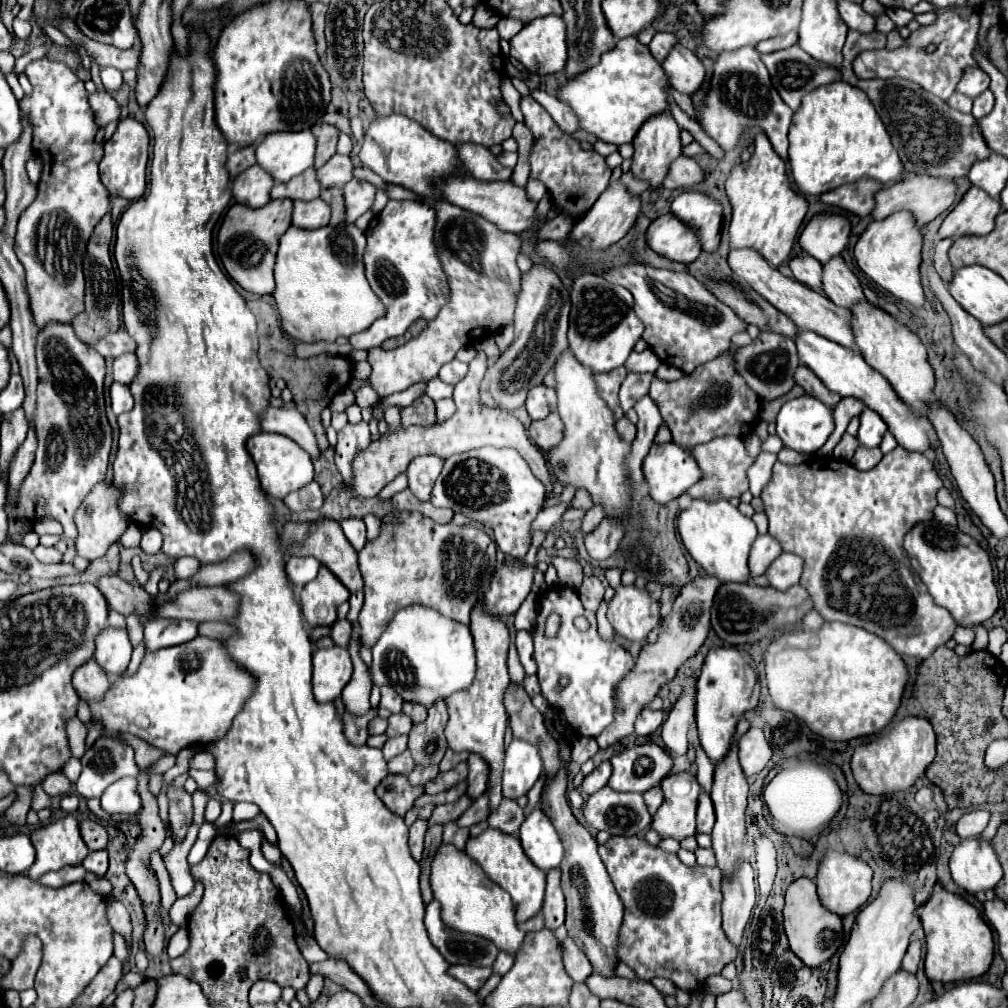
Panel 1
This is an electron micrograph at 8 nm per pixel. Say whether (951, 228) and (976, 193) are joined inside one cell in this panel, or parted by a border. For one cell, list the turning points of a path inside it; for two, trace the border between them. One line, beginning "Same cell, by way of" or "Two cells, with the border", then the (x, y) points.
Same cell, by way of (964, 209)

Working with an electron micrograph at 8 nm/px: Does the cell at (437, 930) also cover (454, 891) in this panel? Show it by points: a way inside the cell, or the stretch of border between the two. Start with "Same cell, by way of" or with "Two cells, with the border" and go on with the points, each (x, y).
Two cells, with the border (433, 899), (439, 902), (439, 907), (441, 908), (440, 916), (446, 926), (459, 931), (459, 933), (472, 933), (473, 935), (487, 938), (492, 942)

